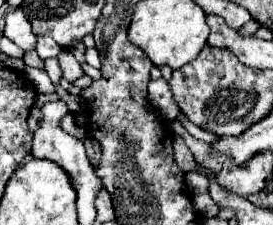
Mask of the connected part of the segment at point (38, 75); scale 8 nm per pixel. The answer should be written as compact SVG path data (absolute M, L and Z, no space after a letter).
M25 65L24 72L27 78L35 85L37 92L45 94L55 92L54 85L45 70Z

